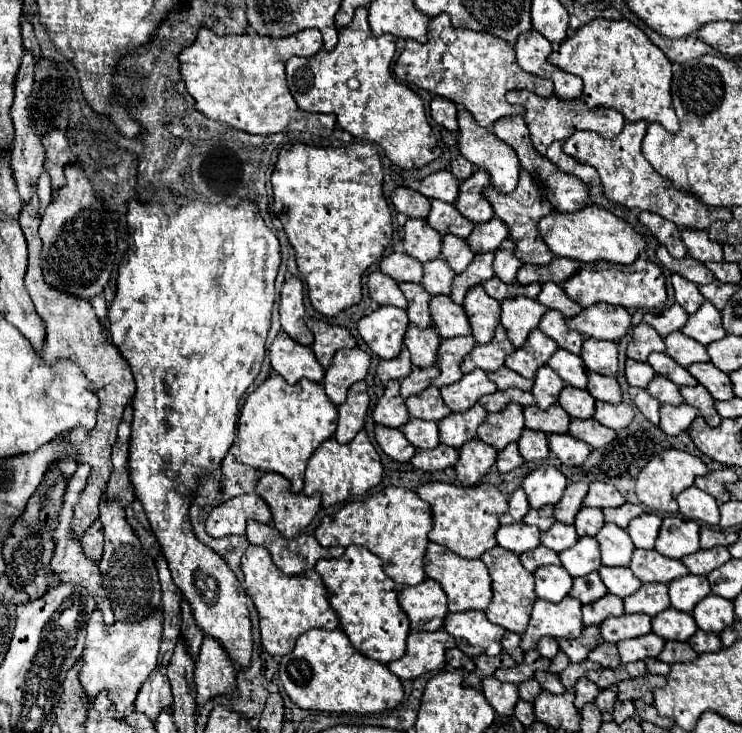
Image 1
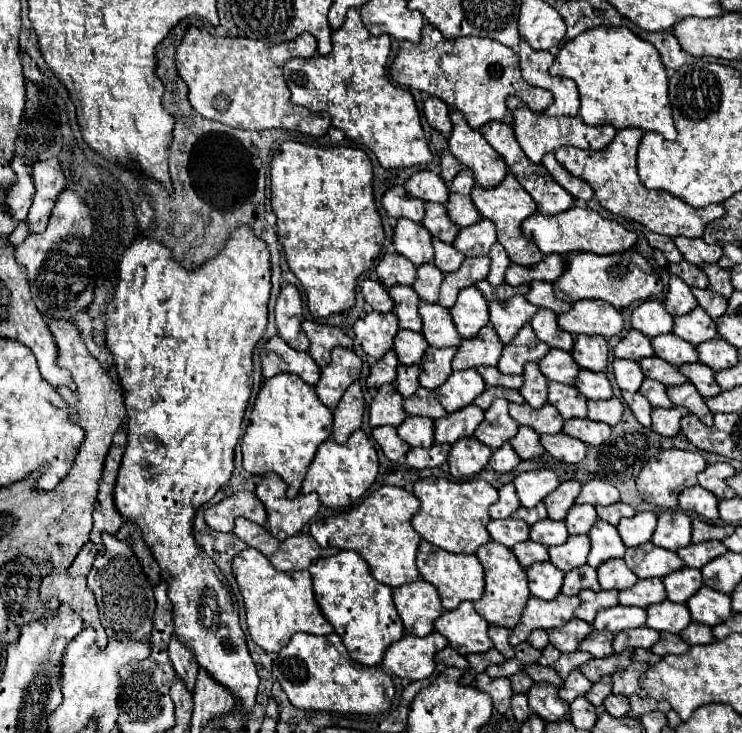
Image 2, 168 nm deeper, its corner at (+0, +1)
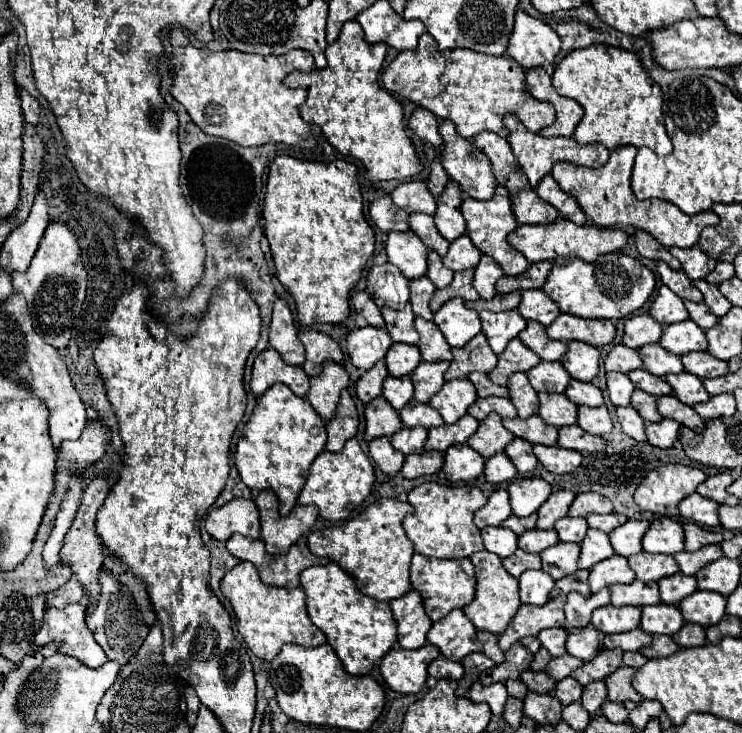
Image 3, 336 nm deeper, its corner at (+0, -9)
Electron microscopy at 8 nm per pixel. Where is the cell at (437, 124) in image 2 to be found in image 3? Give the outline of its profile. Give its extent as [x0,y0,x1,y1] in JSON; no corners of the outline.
[408,108,442,148]

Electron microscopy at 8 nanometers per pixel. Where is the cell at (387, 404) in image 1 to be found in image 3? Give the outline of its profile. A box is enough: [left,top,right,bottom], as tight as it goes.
[364,396,402,442]

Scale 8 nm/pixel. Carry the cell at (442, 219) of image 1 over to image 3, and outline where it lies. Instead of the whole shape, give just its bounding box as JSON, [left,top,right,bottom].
[408,214,450,256]

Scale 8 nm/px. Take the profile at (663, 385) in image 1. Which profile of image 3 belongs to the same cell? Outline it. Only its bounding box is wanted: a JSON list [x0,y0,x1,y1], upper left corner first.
[630,390,662,422]

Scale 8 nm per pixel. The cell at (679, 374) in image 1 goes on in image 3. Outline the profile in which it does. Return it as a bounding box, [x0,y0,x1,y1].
[628,370,672,398]

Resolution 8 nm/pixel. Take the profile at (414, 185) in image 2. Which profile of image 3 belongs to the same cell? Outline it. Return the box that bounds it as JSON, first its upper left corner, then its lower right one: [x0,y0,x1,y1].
[390,182,436,214]

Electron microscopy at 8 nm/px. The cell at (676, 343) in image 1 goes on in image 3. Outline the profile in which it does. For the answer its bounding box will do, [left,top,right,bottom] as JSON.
[638,344,684,376]

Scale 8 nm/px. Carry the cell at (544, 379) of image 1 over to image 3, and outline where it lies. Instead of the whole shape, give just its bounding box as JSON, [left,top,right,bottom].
[508,372,538,418]

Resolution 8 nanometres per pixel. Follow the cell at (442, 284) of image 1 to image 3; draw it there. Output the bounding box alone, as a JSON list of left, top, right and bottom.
[410,276,436,320]

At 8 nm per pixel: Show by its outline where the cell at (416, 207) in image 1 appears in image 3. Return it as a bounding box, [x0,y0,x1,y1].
[370,196,408,232]

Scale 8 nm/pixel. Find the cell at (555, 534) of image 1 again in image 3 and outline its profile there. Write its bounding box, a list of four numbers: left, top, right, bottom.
[518,528,558,554]

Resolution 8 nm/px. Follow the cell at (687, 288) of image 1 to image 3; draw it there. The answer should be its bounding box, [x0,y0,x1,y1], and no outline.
[648,286,688,326]

